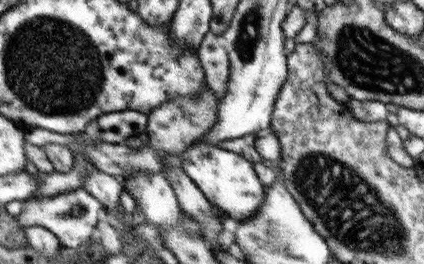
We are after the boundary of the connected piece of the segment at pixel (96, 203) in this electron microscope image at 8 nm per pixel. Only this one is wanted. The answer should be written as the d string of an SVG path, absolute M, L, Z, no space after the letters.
M83 188L68 191L55 197L30 198L25 201L23 211L16 217L19 225L45 226L59 238L63 248L81 248L96 234L95 225L102 218L102 205L98 199L89 195Z

